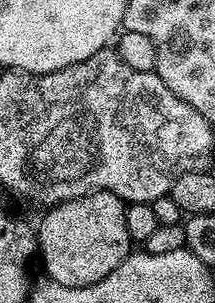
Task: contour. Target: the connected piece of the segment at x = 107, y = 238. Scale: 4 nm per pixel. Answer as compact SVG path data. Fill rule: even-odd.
M89 192L75 200L63 204L55 204L45 213L46 216L36 224L36 252L42 256L42 264L46 267L45 275L49 279L60 282L60 286L92 286L100 282L100 278L108 278L120 262L124 262L132 251L132 241L128 238L128 226L124 222L124 210L127 203L111 192Z

